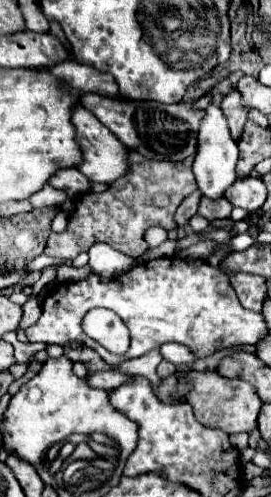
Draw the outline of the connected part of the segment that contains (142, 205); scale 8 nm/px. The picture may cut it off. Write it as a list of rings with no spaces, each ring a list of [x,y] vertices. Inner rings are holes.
[[[131,151],[129,163],[131,173],[111,183],[105,193],[85,193],[75,199],[75,211],[69,217],[67,229],[63,233],[49,235],[44,254],[50,257],[75,259],[79,253],[89,251],[91,243],[111,243],[111,247],[125,255],[141,257],[147,251],[147,243],[143,237],[149,227],[163,227],[165,231],[177,227],[173,219],[175,209],[187,195],[191,195],[197,189],[191,171],[193,157],[187,157],[183,161],[155,161]],[[157,195],[165,197],[165,207],[155,205]],[[60,243],[63,243],[63,255],[58,254],[61,251],[59,247],[62,246]]]

